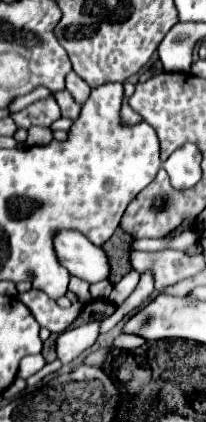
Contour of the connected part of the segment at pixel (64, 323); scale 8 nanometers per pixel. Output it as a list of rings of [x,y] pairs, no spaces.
[[[34,288],[24,294],[18,294],[18,298],[28,306],[28,310],[32,312],[32,316],[38,320],[41,327],[56,334],[66,331],[83,310],[83,304],[79,301],[68,308],[60,308],[52,298]]]

